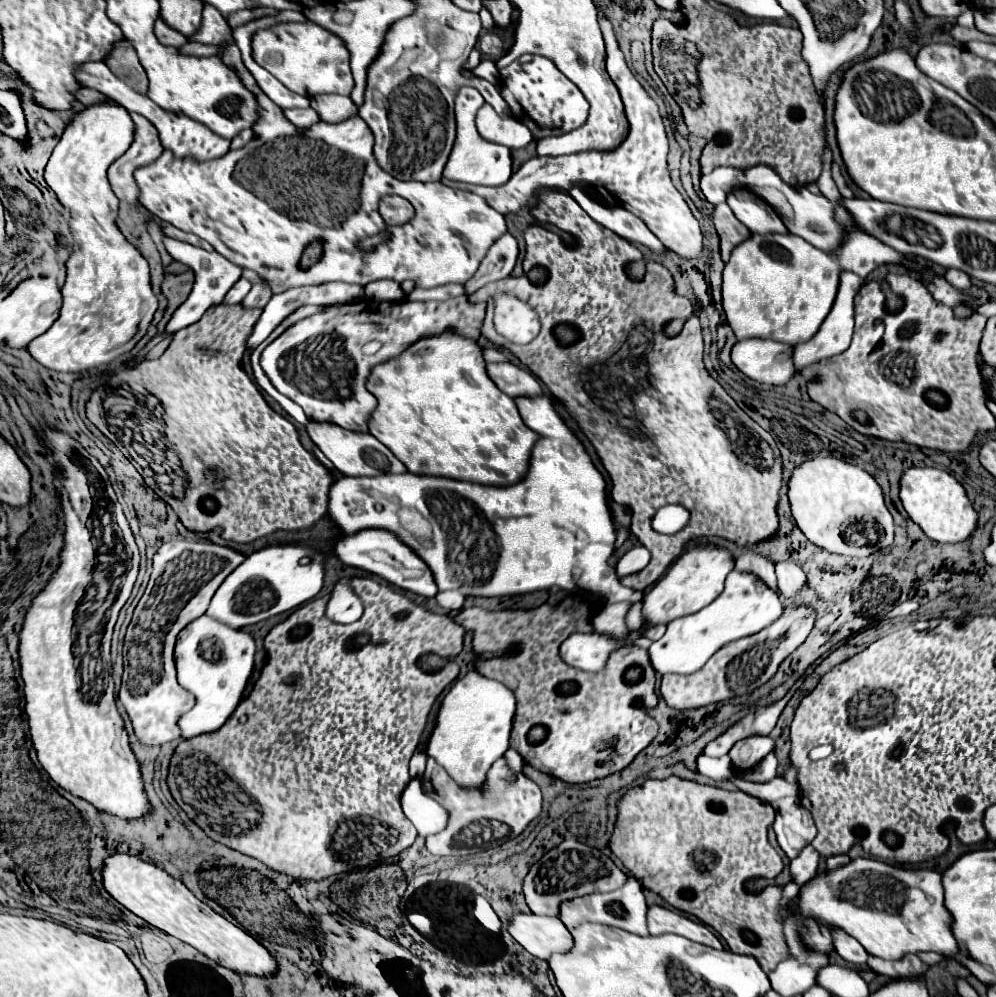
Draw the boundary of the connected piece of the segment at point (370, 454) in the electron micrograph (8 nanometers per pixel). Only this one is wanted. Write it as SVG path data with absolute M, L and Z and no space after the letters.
M308 423L306 431L310 439L318 445L318 449L334 463L334 467L348 477L374 477L374 475L386 475L386 473L406 473L408 469L404 463L400 463L388 447L384 447L376 437L370 433L354 433L342 427L336 427L332 423Z

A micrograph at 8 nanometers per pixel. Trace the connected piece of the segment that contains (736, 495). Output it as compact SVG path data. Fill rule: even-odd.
M554 189L542 191L538 205L532 209L536 225L526 229L524 235L524 275L488 283L470 297L470 303L488 305L480 335L498 347L512 351L536 377L540 377L552 391L552 395L566 407L568 415L574 419L590 445L596 449L598 459L612 479L612 499L630 509L630 531L652 553L652 561L644 571L622 577L620 583L636 591L646 591L662 577L662 573L682 553L682 547L690 539L702 535L718 535L738 545L746 545L772 537L778 527L776 499L782 485L782 459L776 441L772 441L772 435L756 425L746 413L742 413L742 421L746 423L746 439L750 443L744 447L742 455L736 455L732 451L730 439L710 411L710 401L720 399L724 403L730 403L732 409L740 409L722 389L722 385L714 381L706 371L702 363L700 321L694 313L692 301L674 293L670 271L662 265L648 263L646 275L638 281L632 279L628 275L628 265L642 259L642 253L630 241L612 233L610 229L600 227L600 231L598 223L592 223L594 219L590 219L588 213L584 213L584 209L570 195L556 193L558 191ZM544 223L556 225L556 229L544 229ZM496 291L506 291L518 297L538 313L542 331L534 341L530 341L528 345L514 345L510 341L504 341L494 331L492 295ZM674 319L684 321L682 331L676 335L668 329ZM670 503L682 505L690 511L688 525L676 535L654 533L650 527L654 513Z

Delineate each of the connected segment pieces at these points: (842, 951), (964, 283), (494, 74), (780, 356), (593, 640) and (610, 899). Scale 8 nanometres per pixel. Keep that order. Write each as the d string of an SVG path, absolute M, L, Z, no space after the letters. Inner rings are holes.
M834 931L834 943L838 955L852 965L854 971L858 971L868 961L868 953L862 949L862 945L852 939L850 935L844 935L844 931Z
M948 269L946 275L948 275L948 281L950 281L954 287L972 287L972 281L970 281L970 277L968 277L964 271Z
M482 59L479 65L474 69L474 75L476 75L476 77L482 77L482 79L486 79L486 81L490 81L490 83L494 85L500 80L496 63L490 61L490 59Z
M744 339L732 347L732 363L750 379L784 385L794 375L792 347L772 339Z
M574 633L560 645L562 659L582 671L600 671L608 659L608 655L626 643L616 641L604 633Z
M628 877L626 885L612 891L612 893L592 893L592 895L584 895L578 899L570 899L564 901L560 905L560 921L568 927L574 929L582 923L602 923L602 925L610 925L610 927L618 927L636 935L648 935L648 927L646 927L646 899L642 893L642 885L634 879Z

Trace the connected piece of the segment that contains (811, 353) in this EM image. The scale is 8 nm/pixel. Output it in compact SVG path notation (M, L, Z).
M844 273L842 279L840 279L840 289L838 289L838 297L836 297L836 303L828 315L828 319L824 319L820 331L808 341L808 343L800 343L794 347L794 365L796 369L800 371L802 367L806 365L812 365L816 361L822 361L822 359L828 359L832 355L838 355L842 351L848 349L850 341L852 341L852 329L854 329L854 297L858 293L858 289L862 287L864 279L854 275L854 273Z

